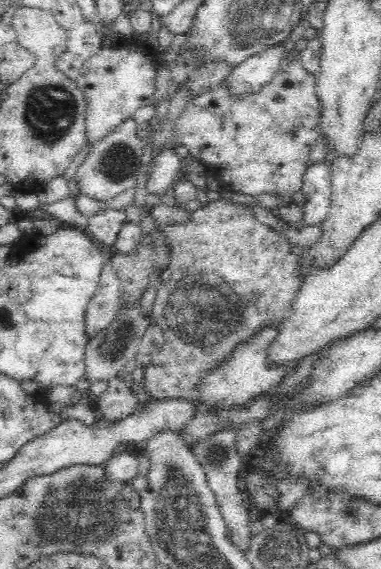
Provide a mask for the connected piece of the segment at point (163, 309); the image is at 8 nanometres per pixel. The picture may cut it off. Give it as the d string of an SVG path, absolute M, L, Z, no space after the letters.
M226 197L205 207L199 206L182 224L156 225L155 234L160 236L169 262L162 270L162 283L157 288L151 317L154 324L164 327L166 342L162 350L144 366L143 385L158 401L185 399L191 395L200 374L228 354L236 342L252 334L262 322L280 319L290 312L294 303L292 290L296 286L292 268L296 266L302 248L289 243L282 234L258 221L254 212L242 205L242 199L235 201Z

